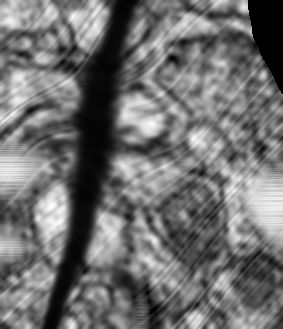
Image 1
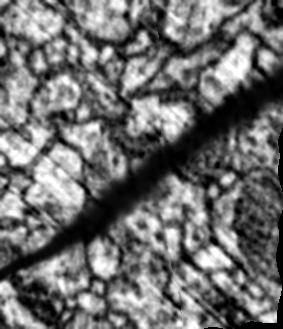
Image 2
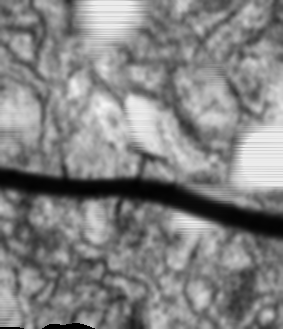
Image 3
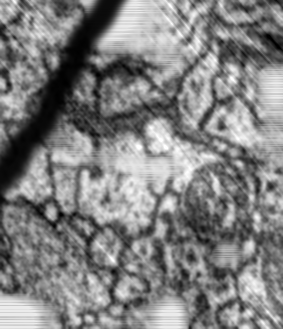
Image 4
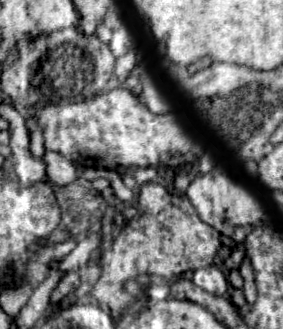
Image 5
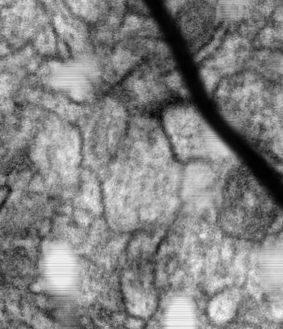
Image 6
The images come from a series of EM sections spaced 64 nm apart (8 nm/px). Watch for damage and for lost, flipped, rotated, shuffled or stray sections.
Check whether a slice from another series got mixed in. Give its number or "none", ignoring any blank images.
5

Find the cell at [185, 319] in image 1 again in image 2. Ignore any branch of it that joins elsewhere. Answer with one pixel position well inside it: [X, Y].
[214, 257]

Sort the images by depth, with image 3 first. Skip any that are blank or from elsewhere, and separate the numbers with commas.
3, 6, 2, 4, 1

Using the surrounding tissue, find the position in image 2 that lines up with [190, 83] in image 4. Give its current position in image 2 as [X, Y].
[209, 79]

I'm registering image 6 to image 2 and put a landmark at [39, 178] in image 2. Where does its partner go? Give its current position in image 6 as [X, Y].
[37, 168]

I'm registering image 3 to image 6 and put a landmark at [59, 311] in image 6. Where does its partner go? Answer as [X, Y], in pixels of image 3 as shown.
[15, 239]

